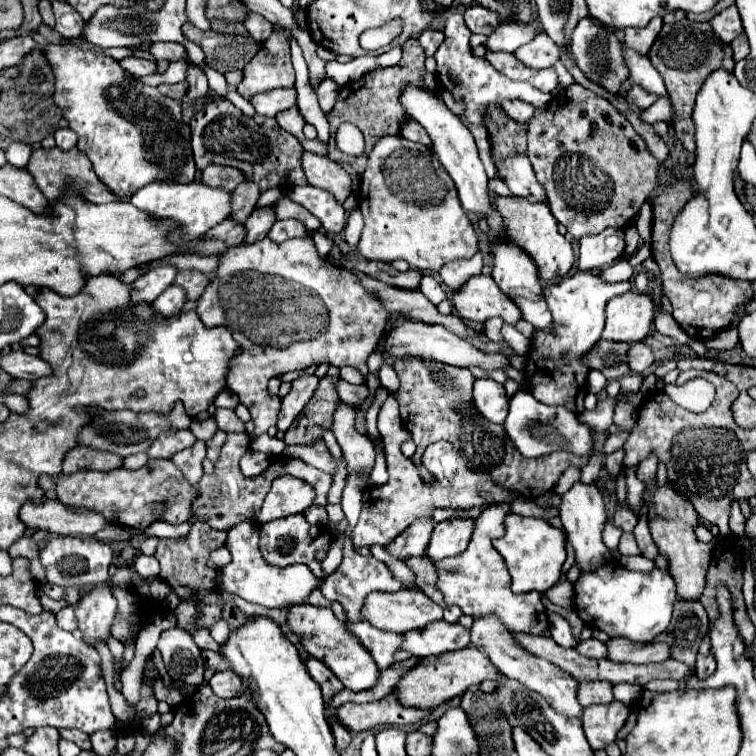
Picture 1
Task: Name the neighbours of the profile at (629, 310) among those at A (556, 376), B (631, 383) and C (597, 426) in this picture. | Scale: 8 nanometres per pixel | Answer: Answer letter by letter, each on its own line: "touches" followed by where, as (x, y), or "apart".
A: touches (605, 306)
B: apart
C: apart

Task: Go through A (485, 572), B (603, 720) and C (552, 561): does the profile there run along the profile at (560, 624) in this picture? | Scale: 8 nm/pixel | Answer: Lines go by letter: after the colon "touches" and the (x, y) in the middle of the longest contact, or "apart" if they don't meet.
A: touches (548, 623)
B: apart
C: apart

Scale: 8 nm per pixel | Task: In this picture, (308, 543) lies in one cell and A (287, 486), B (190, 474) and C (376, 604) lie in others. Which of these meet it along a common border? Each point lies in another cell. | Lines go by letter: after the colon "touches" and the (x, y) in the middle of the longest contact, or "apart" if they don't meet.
A: touches (280, 516)
B: apart
C: apart

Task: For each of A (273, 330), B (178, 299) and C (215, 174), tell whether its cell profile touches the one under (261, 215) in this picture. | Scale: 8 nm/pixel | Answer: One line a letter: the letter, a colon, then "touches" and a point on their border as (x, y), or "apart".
A: touches (254, 242)
B: apart
C: apart

